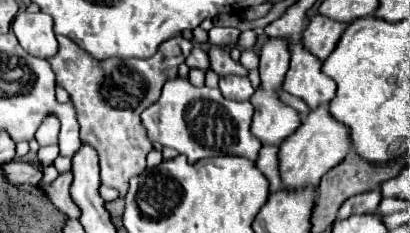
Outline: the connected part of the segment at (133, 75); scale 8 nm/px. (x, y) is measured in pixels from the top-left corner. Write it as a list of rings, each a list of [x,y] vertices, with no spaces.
[[[180,35],[164,41],[156,53],[156,65],[148,59],[96,61],[68,37],[58,37],[58,43],[60,49],[52,57],[56,85],[66,89],[70,95],[80,125],[80,139],[92,145],[100,157],[102,185],[114,187],[120,191],[120,195],[124,195],[130,177],[146,169],[146,155],[152,149],[140,121],[140,113],[156,103],[160,89],[168,79],[178,77],[178,65],[190,55],[192,43]]]

